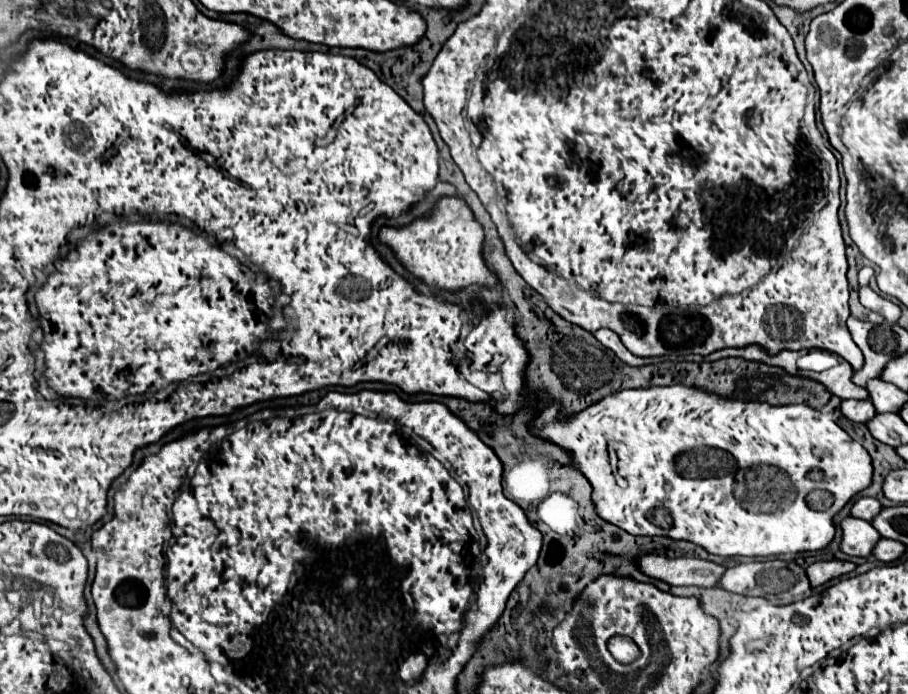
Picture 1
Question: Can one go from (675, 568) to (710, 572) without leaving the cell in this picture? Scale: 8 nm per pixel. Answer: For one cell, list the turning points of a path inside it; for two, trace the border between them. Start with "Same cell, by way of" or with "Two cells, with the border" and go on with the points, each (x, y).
Same cell, by way of (693, 565)

